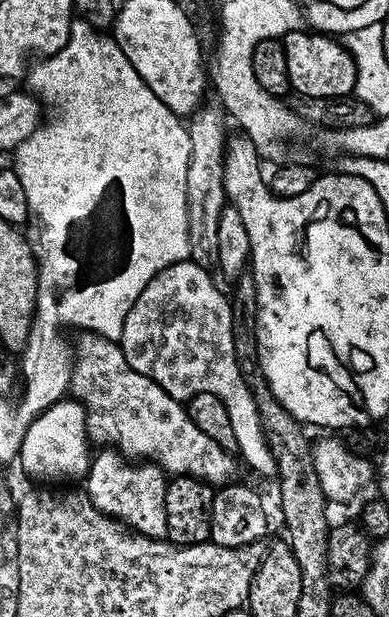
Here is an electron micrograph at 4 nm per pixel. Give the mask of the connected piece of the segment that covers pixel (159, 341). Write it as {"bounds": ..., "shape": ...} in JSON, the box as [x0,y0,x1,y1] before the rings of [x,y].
{"bounds":[118,259,276,479],"shape":[[[190,259],[178,261],[169,265],[148,282],[143,292],[137,297],[128,316],[125,317],[124,327],[118,339],[124,358],[133,371],[153,380],[163,388],[173,399],[185,402],[197,393],[212,393],[228,408],[228,417],[232,419],[232,432],[236,435],[237,453],[258,474],[273,479],[276,471],[272,452],[268,448],[268,440],[264,436],[264,428],[260,426],[260,412],[256,412],[256,400],[236,362],[235,340],[232,336],[233,303],[231,299],[214,284],[211,271]]]}

